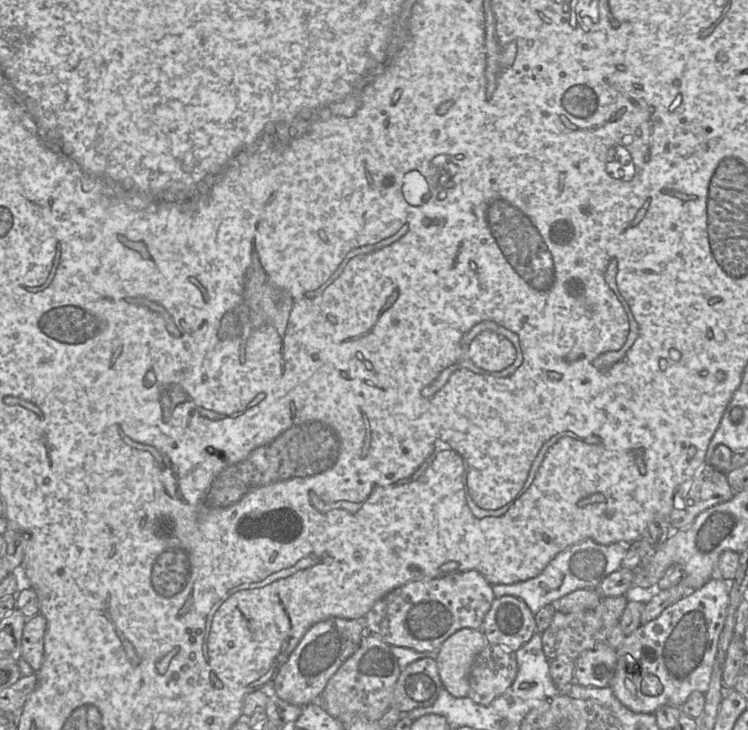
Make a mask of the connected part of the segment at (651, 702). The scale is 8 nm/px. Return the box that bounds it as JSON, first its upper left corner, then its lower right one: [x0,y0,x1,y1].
[609,574,730,714]

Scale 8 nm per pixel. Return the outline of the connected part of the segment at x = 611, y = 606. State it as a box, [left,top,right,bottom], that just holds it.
[542,595,627,660]

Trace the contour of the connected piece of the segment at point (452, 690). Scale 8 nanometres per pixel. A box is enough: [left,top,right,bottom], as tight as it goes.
[436,628,487,697]

